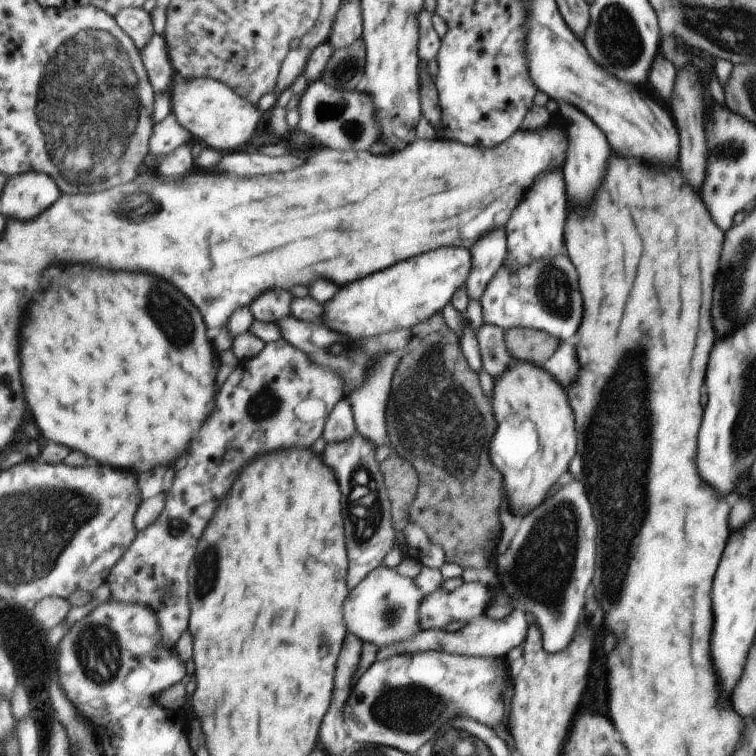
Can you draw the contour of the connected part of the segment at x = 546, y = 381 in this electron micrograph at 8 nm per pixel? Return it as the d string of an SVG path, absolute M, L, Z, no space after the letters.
M511 357L505 370L492 382L491 410L496 427L490 456L495 468L505 476L510 514L523 516L539 505L547 490L567 470L577 444L575 422L563 390L536 363Z

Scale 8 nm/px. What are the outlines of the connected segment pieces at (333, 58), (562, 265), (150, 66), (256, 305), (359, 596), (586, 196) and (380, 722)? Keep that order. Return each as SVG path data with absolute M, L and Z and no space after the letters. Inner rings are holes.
M361 38L355 40L355 44L333 49L320 79L338 89L354 89L365 75L365 56Z
M559 254L553 260L535 259L525 266L508 267L505 263L501 263L485 285L478 301L480 302L483 323L501 326L504 330L513 327L537 329L550 333L559 342L567 340L575 334L575 330L579 326L579 318L581 318L581 296L577 290L577 274L575 274L575 270L565 254ZM553 266L555 266L555 284L549 278Z
M155 33L147 46L142 48L142 59L156 94L165 89L171 90L177 72L169 54L167 39Z
M271 288L271 290L263 290L251 302L249 308L251 308L254 320L273 323L279 320L281 316L289 315L289 300L291 300L289 292Z
M379 567L368 572L352 589L347 596L347 604L343 604L343 620L347 620L347 630L358 636L363 642L371 642L378 648L386 644L405 640L420 631L418 625L418 604L423 595L413 584L410 578L403 578L397 571L387 570L387 580L379 576Z
M557 102L557 104L565 120L565 132L567 132L567 160L563 160L563 172L567 172L567 196L571 196L571 202L587 204L595 188L599 186L601 176L605 174L605 160L609 158L609 146L605 142L605 136L587 116L583 116L571 104L565 102Z
M439 651L395 655L373 662L359 675L342 706L342 725L349 742L383 745L405 754L415 754L415 750L433 737L433 732L443 722L459 714L475 716L475 720L483 720L483 724L495 728L501 720L505 720L503 696L509 688L511 682L499 658L467 658Z

